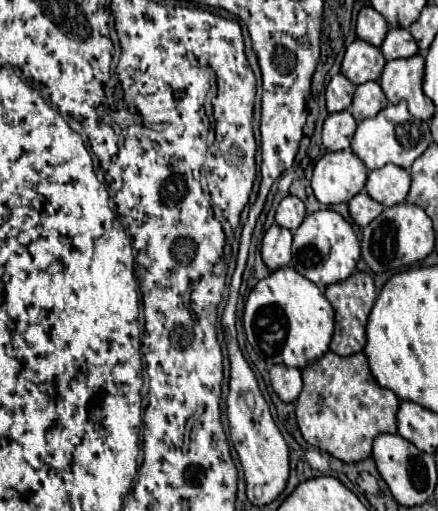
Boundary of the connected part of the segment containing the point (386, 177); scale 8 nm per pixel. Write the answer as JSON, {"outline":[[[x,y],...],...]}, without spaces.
{"outline":[[[387,164],[383,168],[371,170],[369,174],[371,176],[367,178],[365,188],[371,198],[381,202],[385,208],[405,202],[407,192],[409,192],[409,184],[411,184],[411,176],[405,168],[395,166],[395,164]]]}

